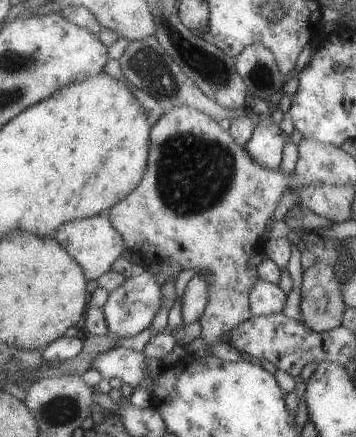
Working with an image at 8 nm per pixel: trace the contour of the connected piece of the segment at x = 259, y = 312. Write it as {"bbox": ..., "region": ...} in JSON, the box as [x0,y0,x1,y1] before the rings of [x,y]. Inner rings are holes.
{"bbox":[252,280,289,316],"region":[[[259,280],[259,283],[253,289],[252,310],[255,316],[270,316],[280,314],[285,311],[289,294],[281,285],[275,285],[265,280]]]}

